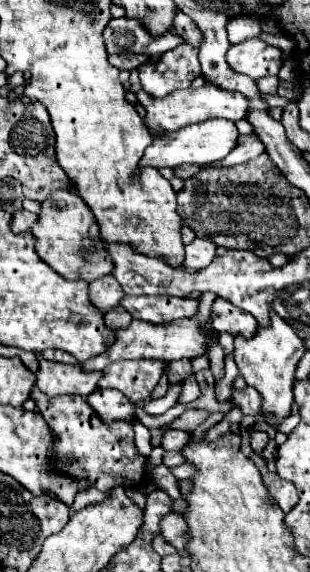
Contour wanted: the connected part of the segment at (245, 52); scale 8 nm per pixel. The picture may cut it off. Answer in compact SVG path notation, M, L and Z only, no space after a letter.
M259 38L235 44L227 52L227 62L235 72L247 74L253 80L261 76L277 76L283 66L283 52L275 46L261 42Z

